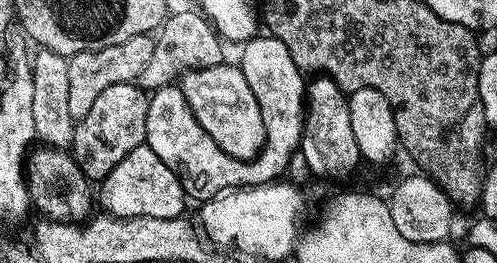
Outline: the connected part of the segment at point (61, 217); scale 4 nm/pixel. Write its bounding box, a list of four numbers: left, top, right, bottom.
[25,145,95,224]

